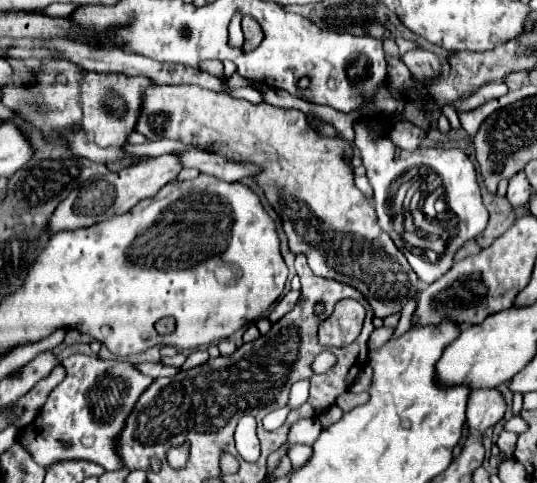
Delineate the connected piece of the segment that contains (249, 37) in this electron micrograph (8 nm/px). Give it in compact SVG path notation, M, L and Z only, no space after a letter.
M245 16L243 22L241 22L241 26L243 26L243 34L245 34L243 48L245 50L257 48L257 44L261 44L261 26L251 16Z

